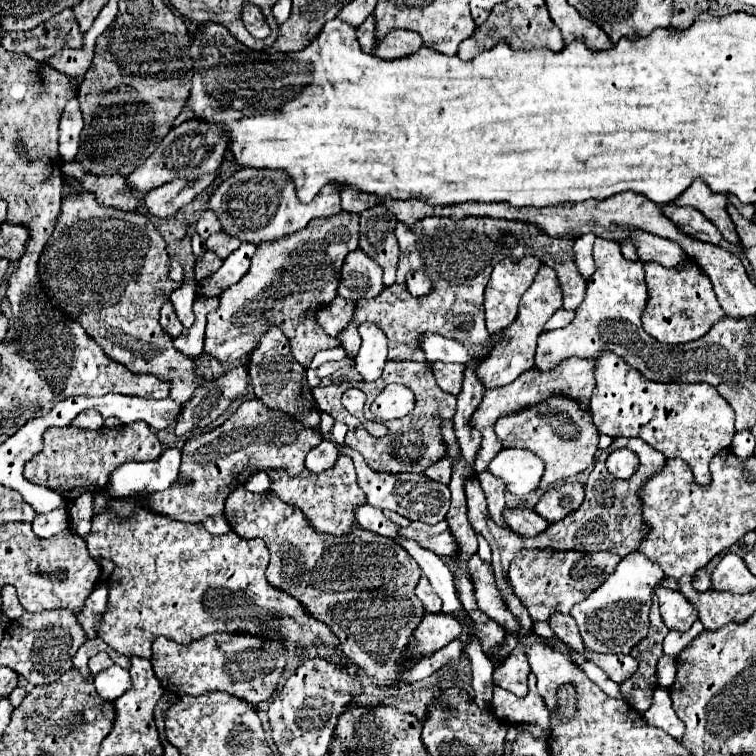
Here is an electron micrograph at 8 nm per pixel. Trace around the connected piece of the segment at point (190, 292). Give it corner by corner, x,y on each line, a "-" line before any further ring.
183,283
181,289
173,291
171,295
171,303
173,303
173,309
179,317
179,321
183,323
183,327
191,327
193,321
195,321
195,315
193,315
193,301
195,301
195,291
197,291
197,283

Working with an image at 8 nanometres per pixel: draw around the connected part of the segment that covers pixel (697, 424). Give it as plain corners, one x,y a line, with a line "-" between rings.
619,355
597,357
597,387
591,397
591,413
597,429
613,439
639,437
667,459
683,459
691,465
699,485
711,483
709,461
733,441
733,409
707,383
655,383
627,365

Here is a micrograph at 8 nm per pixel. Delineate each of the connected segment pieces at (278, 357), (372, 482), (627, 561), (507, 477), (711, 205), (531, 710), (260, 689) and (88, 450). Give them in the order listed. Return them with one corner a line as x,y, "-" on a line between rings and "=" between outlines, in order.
271,327
259,341
259,345
249,355
249,377
255,389
257,399
261,399
267,407
279,409
283,413
293,415
307,427
317,427
321,415
317,411
315,399
311,397
311,389
305,381
305,367
301,367
293,355
287,337
279,327
=
333,425
331,429
331,435
333,435
333,441
339,445
339,451
343,455
349,455
355,463
355,469
357,469
357,479
359,479
359,487
365,491
367,495
367,503
377,507
377,509
391,509
411,521
425,521
425,523
439,523
445,519
447,511
449,511
449,499
451,499
451,493
449,493
449,487
443,485
443,483
437,483
437,481
431,481
429,477
425,475
415,475
415,473
401,473
401,475
393,475
393,473
375,473
367,467
367,463
363,461
361,453
349,449
345,443
343,443
343,437
347,433
347,425
=
635,551
623,557
607,581
571,609
585,649
591,653
629,653
645,637
645,611
651,607
653,587
663,577
663,569
643,553
=
503,449
487,469
501,477
513,495
535,491
543,477
543,461
527,449
=
695,181
685,193
681,193
675,199
675,205
689,205
701,211
721,233
723,237
739,245
739,237
735,233
735,225
731,223
731,217
727,215
727,195
725,193
713,193
705,181
=
529,675
529,693
517,697
497,685
493,685
491,711
503,723
535,723
541,729
549,729
549,711
545,705
539,705
539,693
535,687
535,675
=
215,633
189,645
157,637
153,641
151,663
163,689
179,697
225,691
251,705
259,705
275,693
287,665
287,649
283,641
263,641
261,637
251,637
247,633
=
135,421
131,425
123,425
119,429
79,429
79,427
63,427
63,429
49,429
43,437
45,447
39,455
35,455
25,465
25,479
49,487
57,491
63,499
73,501
85,491
101,493
109,485
111,473
127,463
127,461
157,461
163,453
163,447
157,435
149,429
147,423

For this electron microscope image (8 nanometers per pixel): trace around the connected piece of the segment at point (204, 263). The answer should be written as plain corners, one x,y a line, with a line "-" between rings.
207,249
207,251
195,261
195,267
193,267
195,279
201,281
201,279
209,277
211,273
215,273
215,271
221,267
221,263
223,263
223,259
221,259
219,255
215,255
215,251

